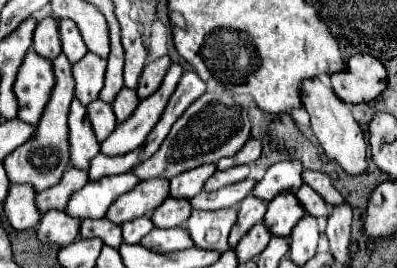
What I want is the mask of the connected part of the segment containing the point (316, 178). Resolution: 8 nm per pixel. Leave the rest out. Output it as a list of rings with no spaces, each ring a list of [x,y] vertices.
[[[303,170],[303,182],[309,184],[315,192],[319,192],[327,204],[337,206],[343,202],[343,196],[333,188],[331,178],[325,172],[317,172],[317,170]]]

